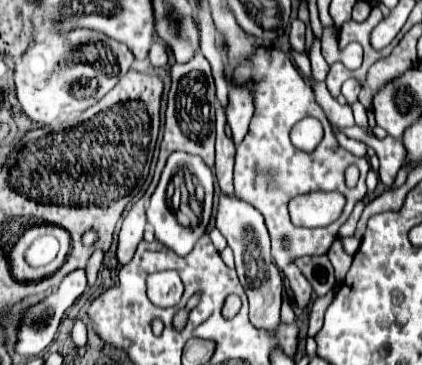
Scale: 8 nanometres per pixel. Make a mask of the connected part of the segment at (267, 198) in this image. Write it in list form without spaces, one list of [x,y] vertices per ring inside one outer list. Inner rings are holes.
[[[280,49],[256,51],[256,55],[246,65],[240,65],[238,69],[234,69],[232,81],[234,83],[256,81],[256,111],[250,121],[248,135],[236,149],[234,189],[238,197],[242,197],[244,201],[250,201],[250,205],[254,205],[264,215],[266,227],[272,237],[274,263],[278,265],[282,275],[288,279],[294,291],[294,303],[298,307],[306,307],[312,295],[312,285],[308,283],[308,279],[302,275],[302,271],[296,267],[294,261],[304,255],[326,255],[328,253],[330,245],[336,241],[340,225],[352,213],[354,203],[366,195],[364,179],[370,169],[370,163],[366,157],[354,157],[352,153],[348,153],[346,149],[338,145],[324,111],[318,107],[314,99],[312,87],[298,73],[288,53],[282,53]],[[304,117],[316,117],[324,127],[324,139],[312,153],[304,153],[296,149],[288,137],[292,125]],[[350,163],[356,163],[360,169],[360,181],[354,189],[348,189],[344,185],[344,169]],[[310,191],[340,191],[346,197],[342,217],[330,223],[328,227],[320,227],[320,229],[304,229],[304,227],[292,225],[290,215],[288,215],[288,201],[296,195],[304,195]]]

